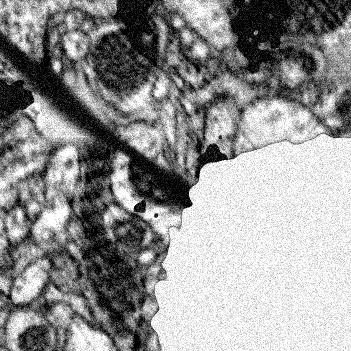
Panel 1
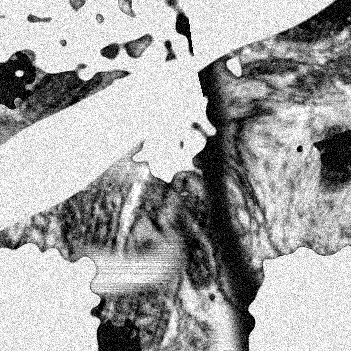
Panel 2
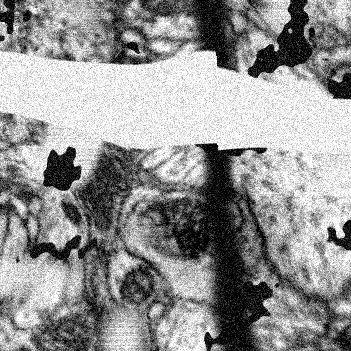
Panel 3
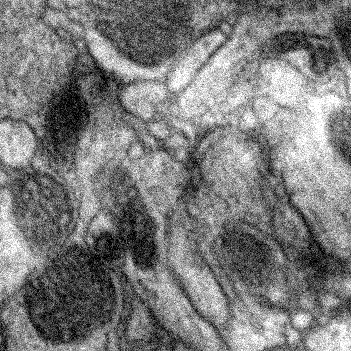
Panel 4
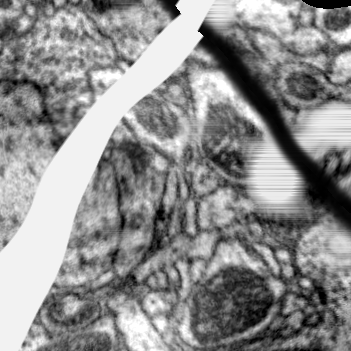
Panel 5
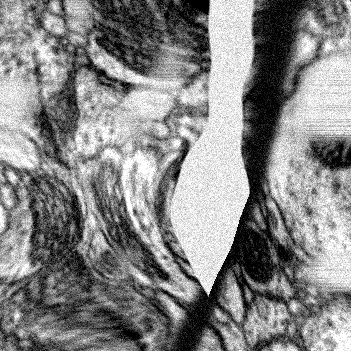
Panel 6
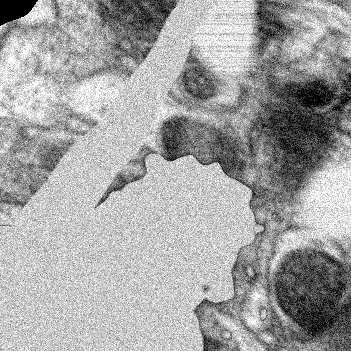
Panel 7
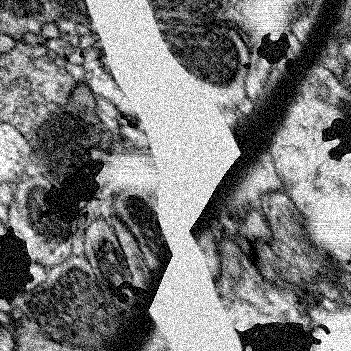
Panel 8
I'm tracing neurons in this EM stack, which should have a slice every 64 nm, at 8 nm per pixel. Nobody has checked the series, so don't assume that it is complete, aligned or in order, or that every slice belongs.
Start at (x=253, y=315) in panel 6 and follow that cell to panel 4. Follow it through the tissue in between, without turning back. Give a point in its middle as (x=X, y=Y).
(x=253, y=328)

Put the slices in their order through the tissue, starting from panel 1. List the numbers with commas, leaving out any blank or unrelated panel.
1, 5, 3, 7, 8, 2, 4, 6

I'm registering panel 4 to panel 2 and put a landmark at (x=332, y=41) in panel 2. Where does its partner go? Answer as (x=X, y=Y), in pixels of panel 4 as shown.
(x=342, y=8)

